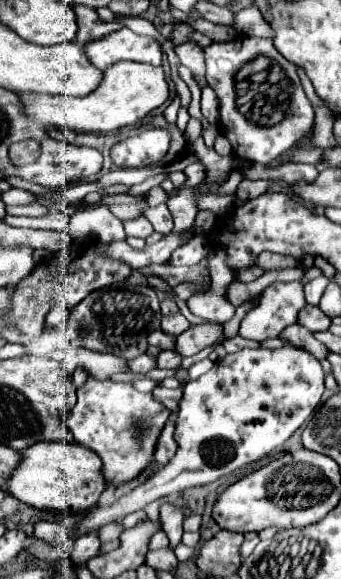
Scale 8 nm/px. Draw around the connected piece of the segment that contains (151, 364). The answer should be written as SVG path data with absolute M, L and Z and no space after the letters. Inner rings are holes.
M139 355L137 359L127 361L127 367L129 367L131 373L147 373L147 371L157 367L157 361L153 357L149 357L149 355Z

